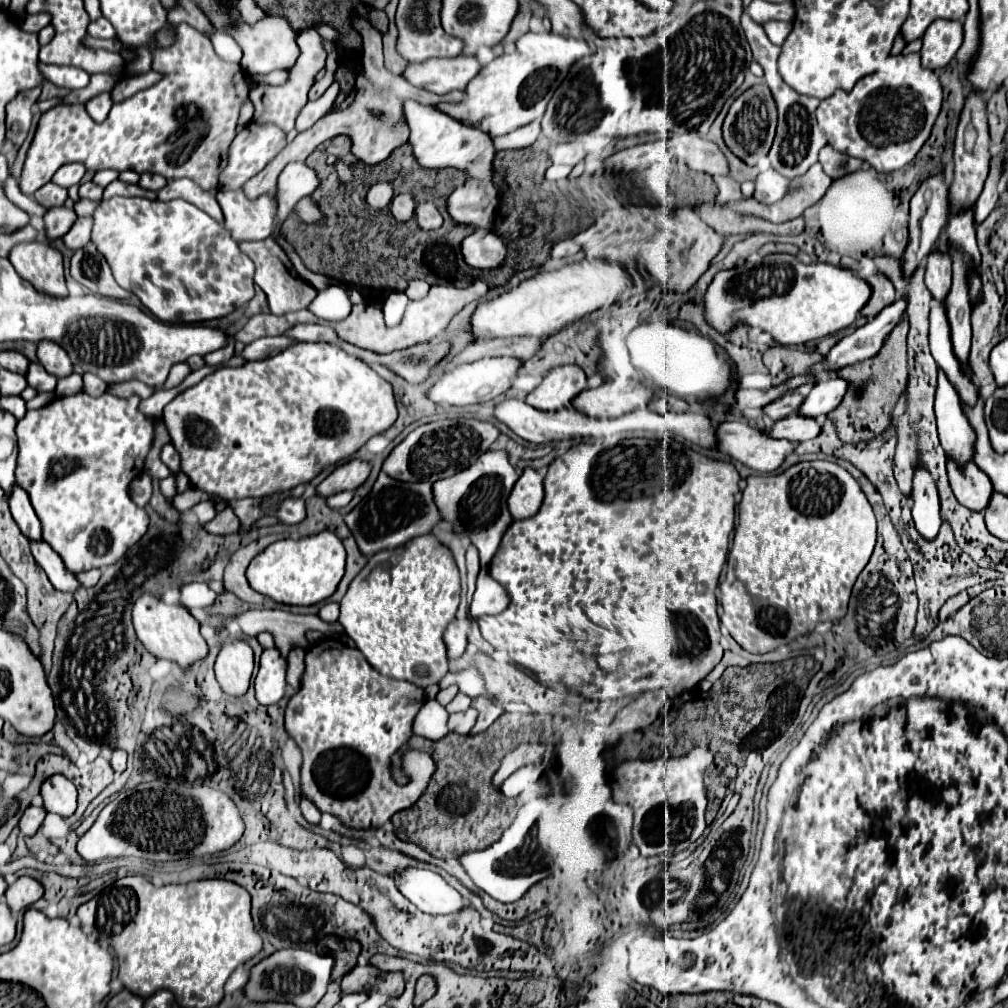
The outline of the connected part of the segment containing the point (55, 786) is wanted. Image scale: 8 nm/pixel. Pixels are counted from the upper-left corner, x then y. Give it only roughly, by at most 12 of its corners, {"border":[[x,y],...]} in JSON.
{"border":[[63,775],[41,785],[47,813],[69,817],[77,789]]}

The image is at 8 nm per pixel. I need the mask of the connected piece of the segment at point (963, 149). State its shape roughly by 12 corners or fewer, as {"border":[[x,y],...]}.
{"border":[[965,101],[953,151],[951,213],[971,209],[989,173],[987,111]]}

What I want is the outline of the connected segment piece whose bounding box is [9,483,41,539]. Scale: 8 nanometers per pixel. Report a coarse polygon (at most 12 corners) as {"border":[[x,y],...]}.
{"border":[[15,483],[11,515],[27,539],[41,539],[29,495]]}

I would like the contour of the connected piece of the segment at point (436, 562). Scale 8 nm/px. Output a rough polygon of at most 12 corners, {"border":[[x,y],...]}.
{"border":[[427,533],[367,561],[339,623],[379,673],[427,687],[459,569]]}

